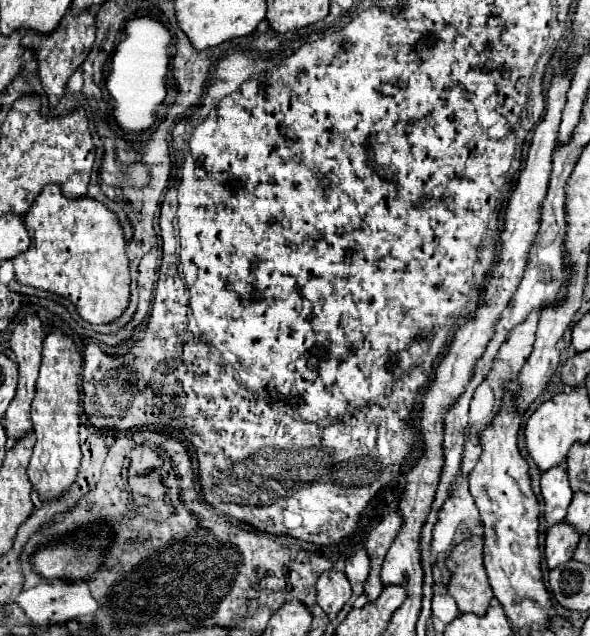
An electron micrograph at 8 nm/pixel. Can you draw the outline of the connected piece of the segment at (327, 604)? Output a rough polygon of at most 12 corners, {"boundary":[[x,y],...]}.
{"boundary":[[338,569],[316,581],[316,603],[330,619],[352,595]]}

